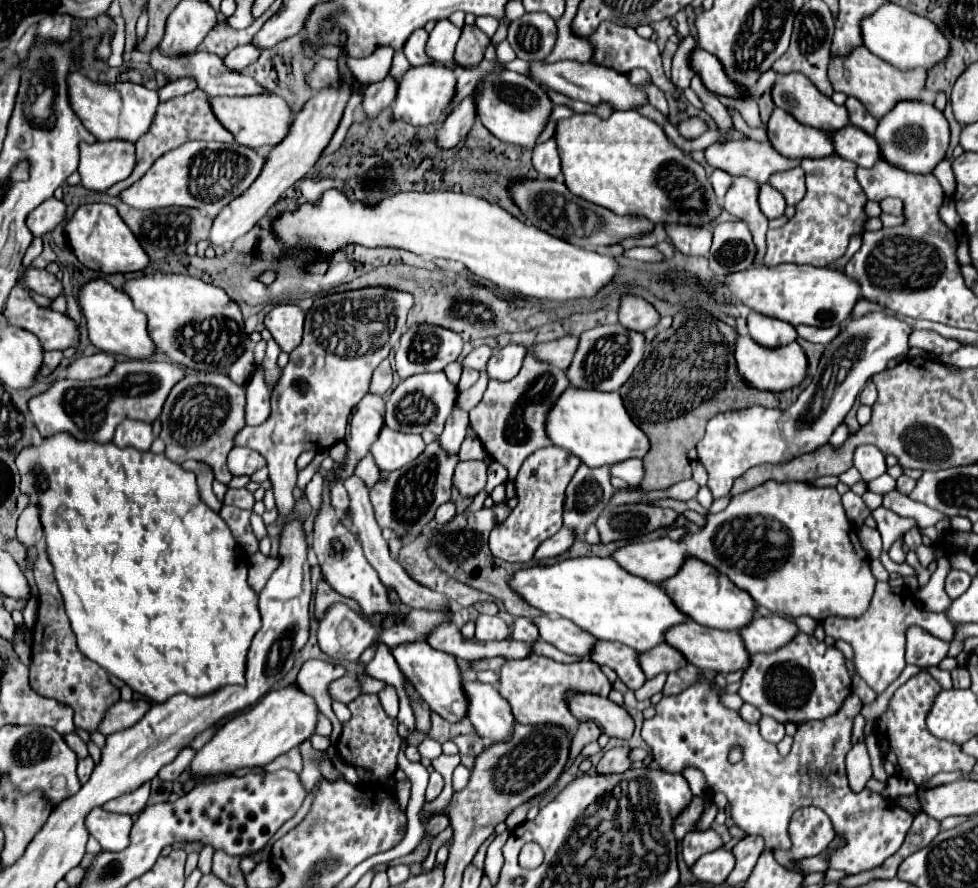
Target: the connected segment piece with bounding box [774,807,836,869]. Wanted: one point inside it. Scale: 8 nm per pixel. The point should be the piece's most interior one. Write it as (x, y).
(811, 831)

